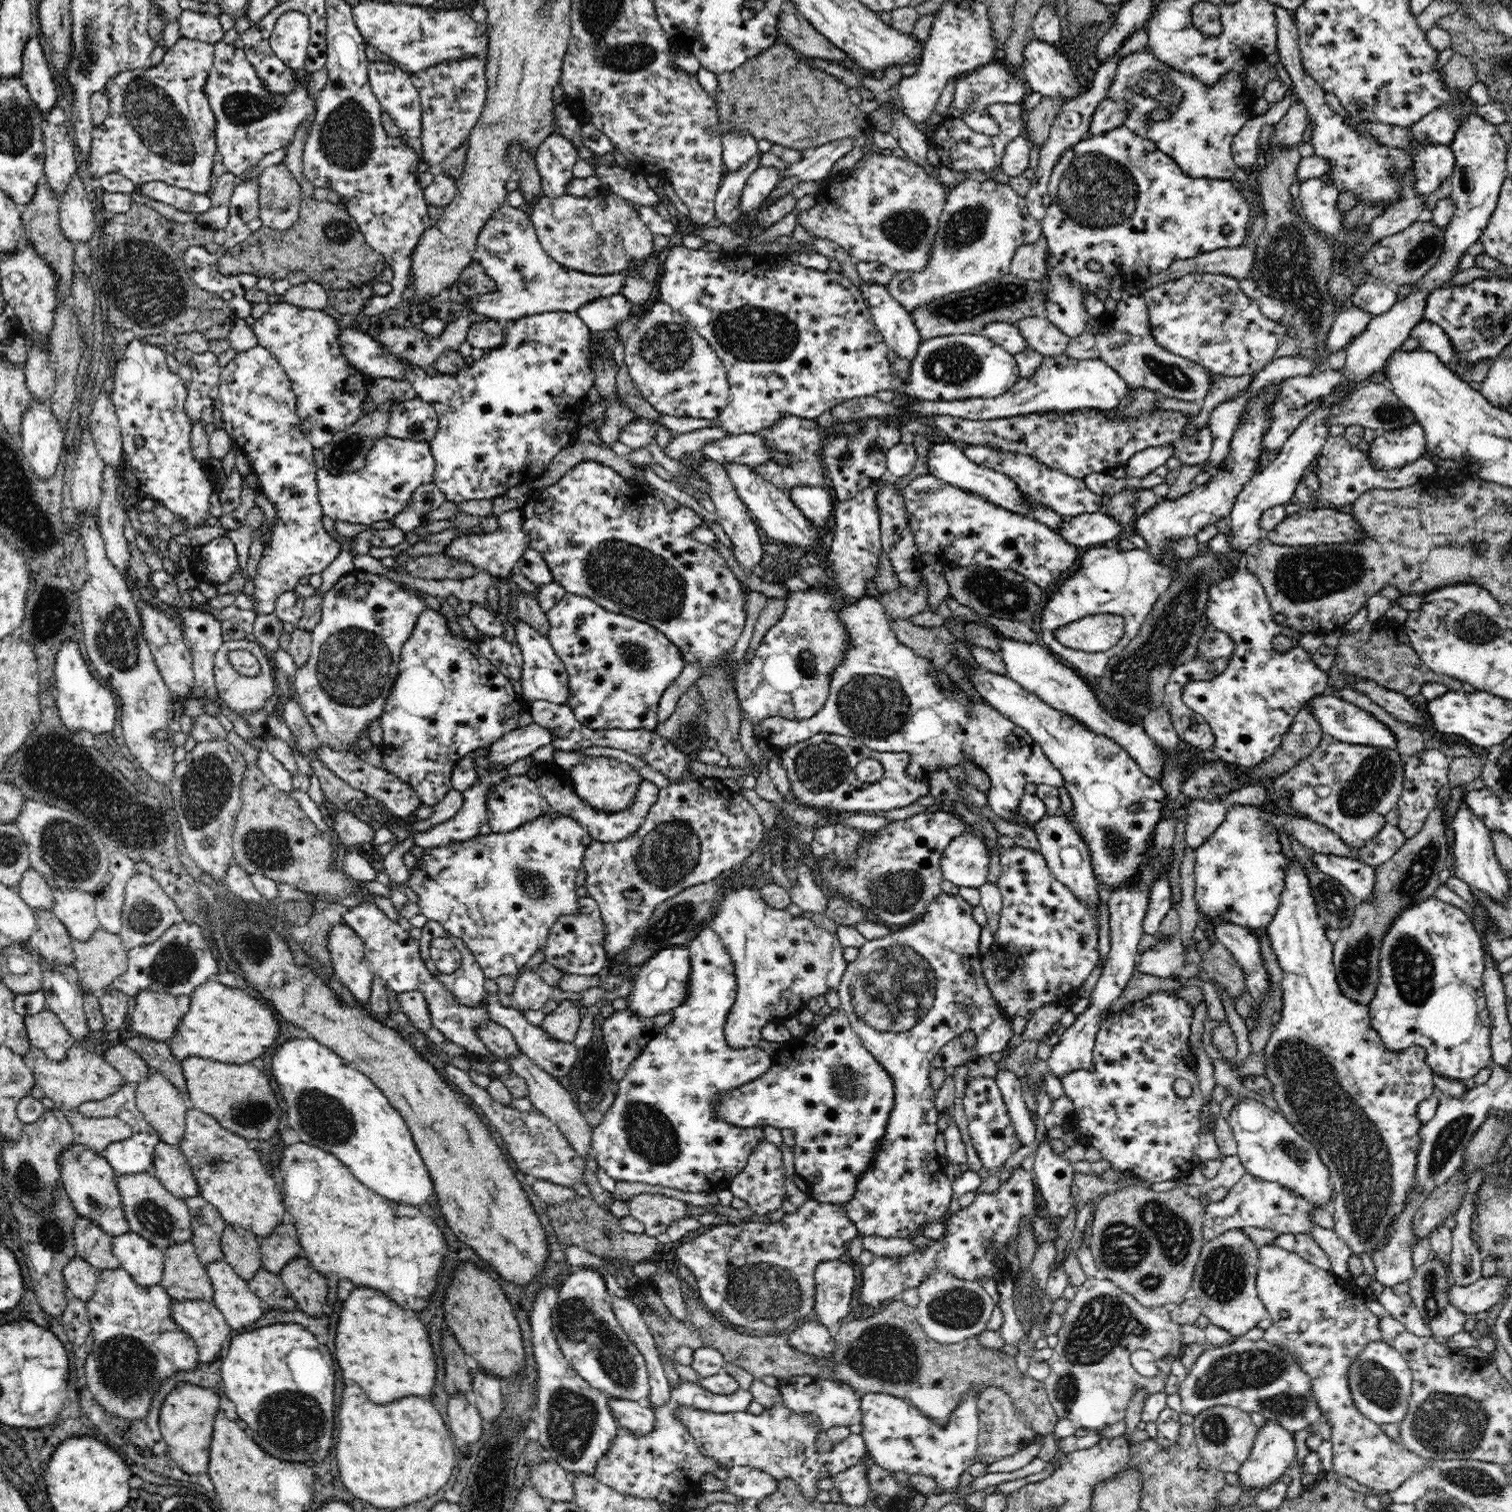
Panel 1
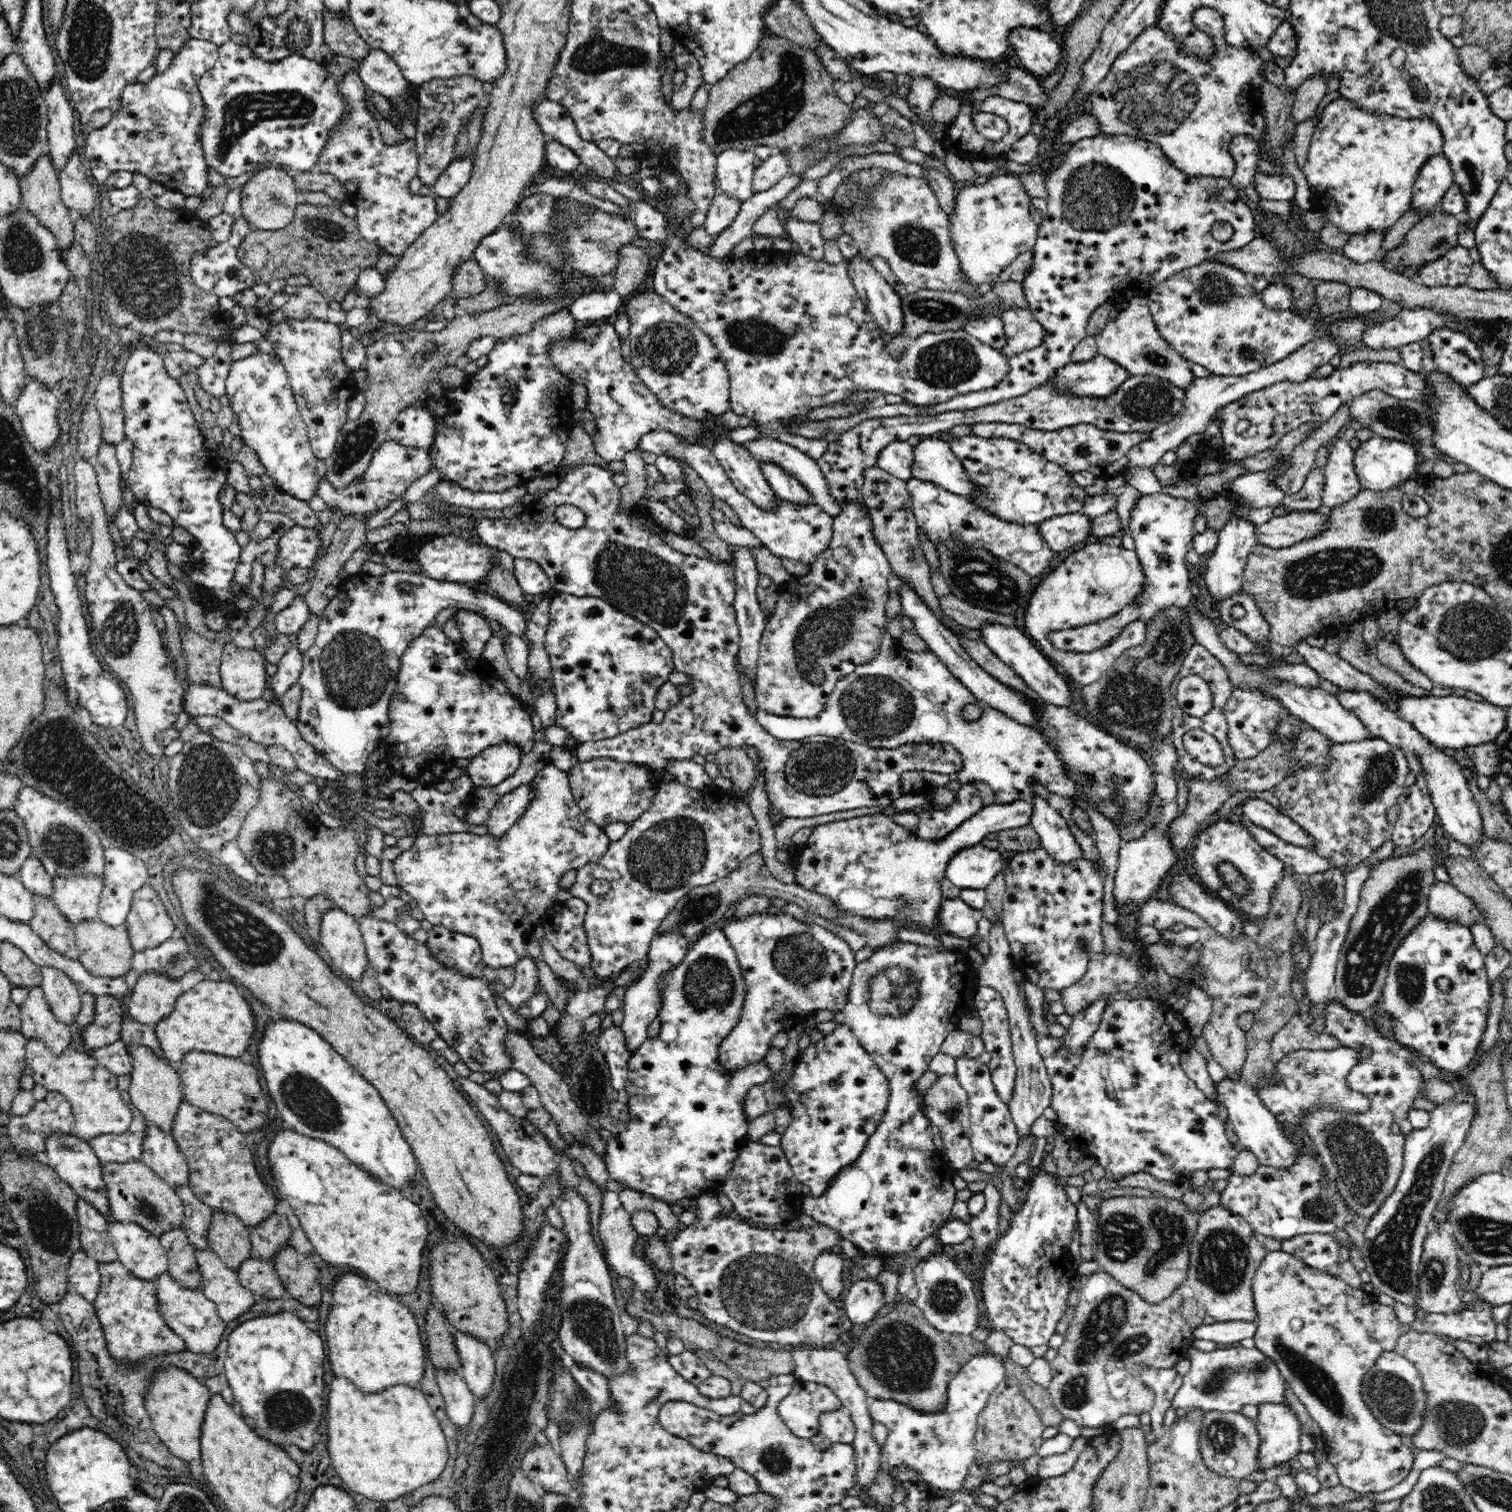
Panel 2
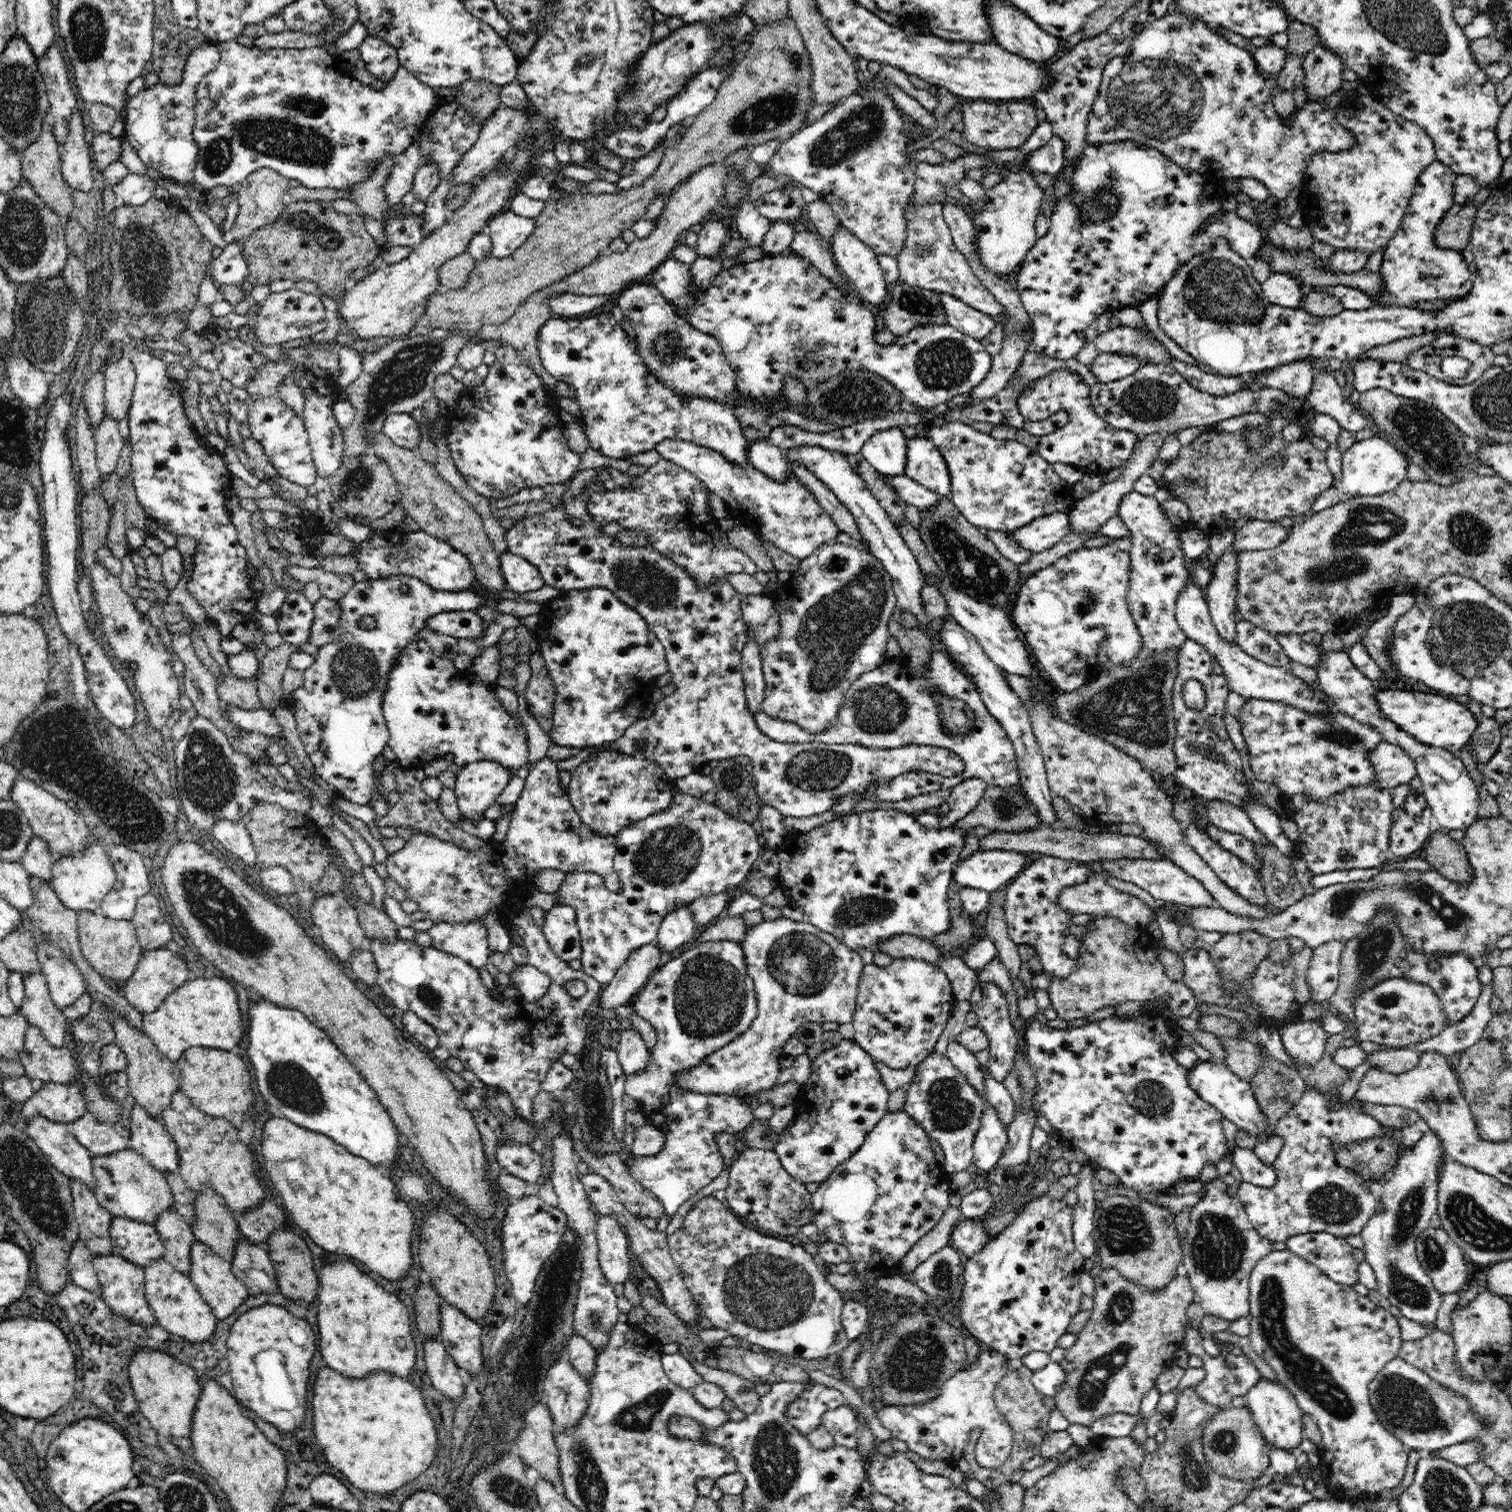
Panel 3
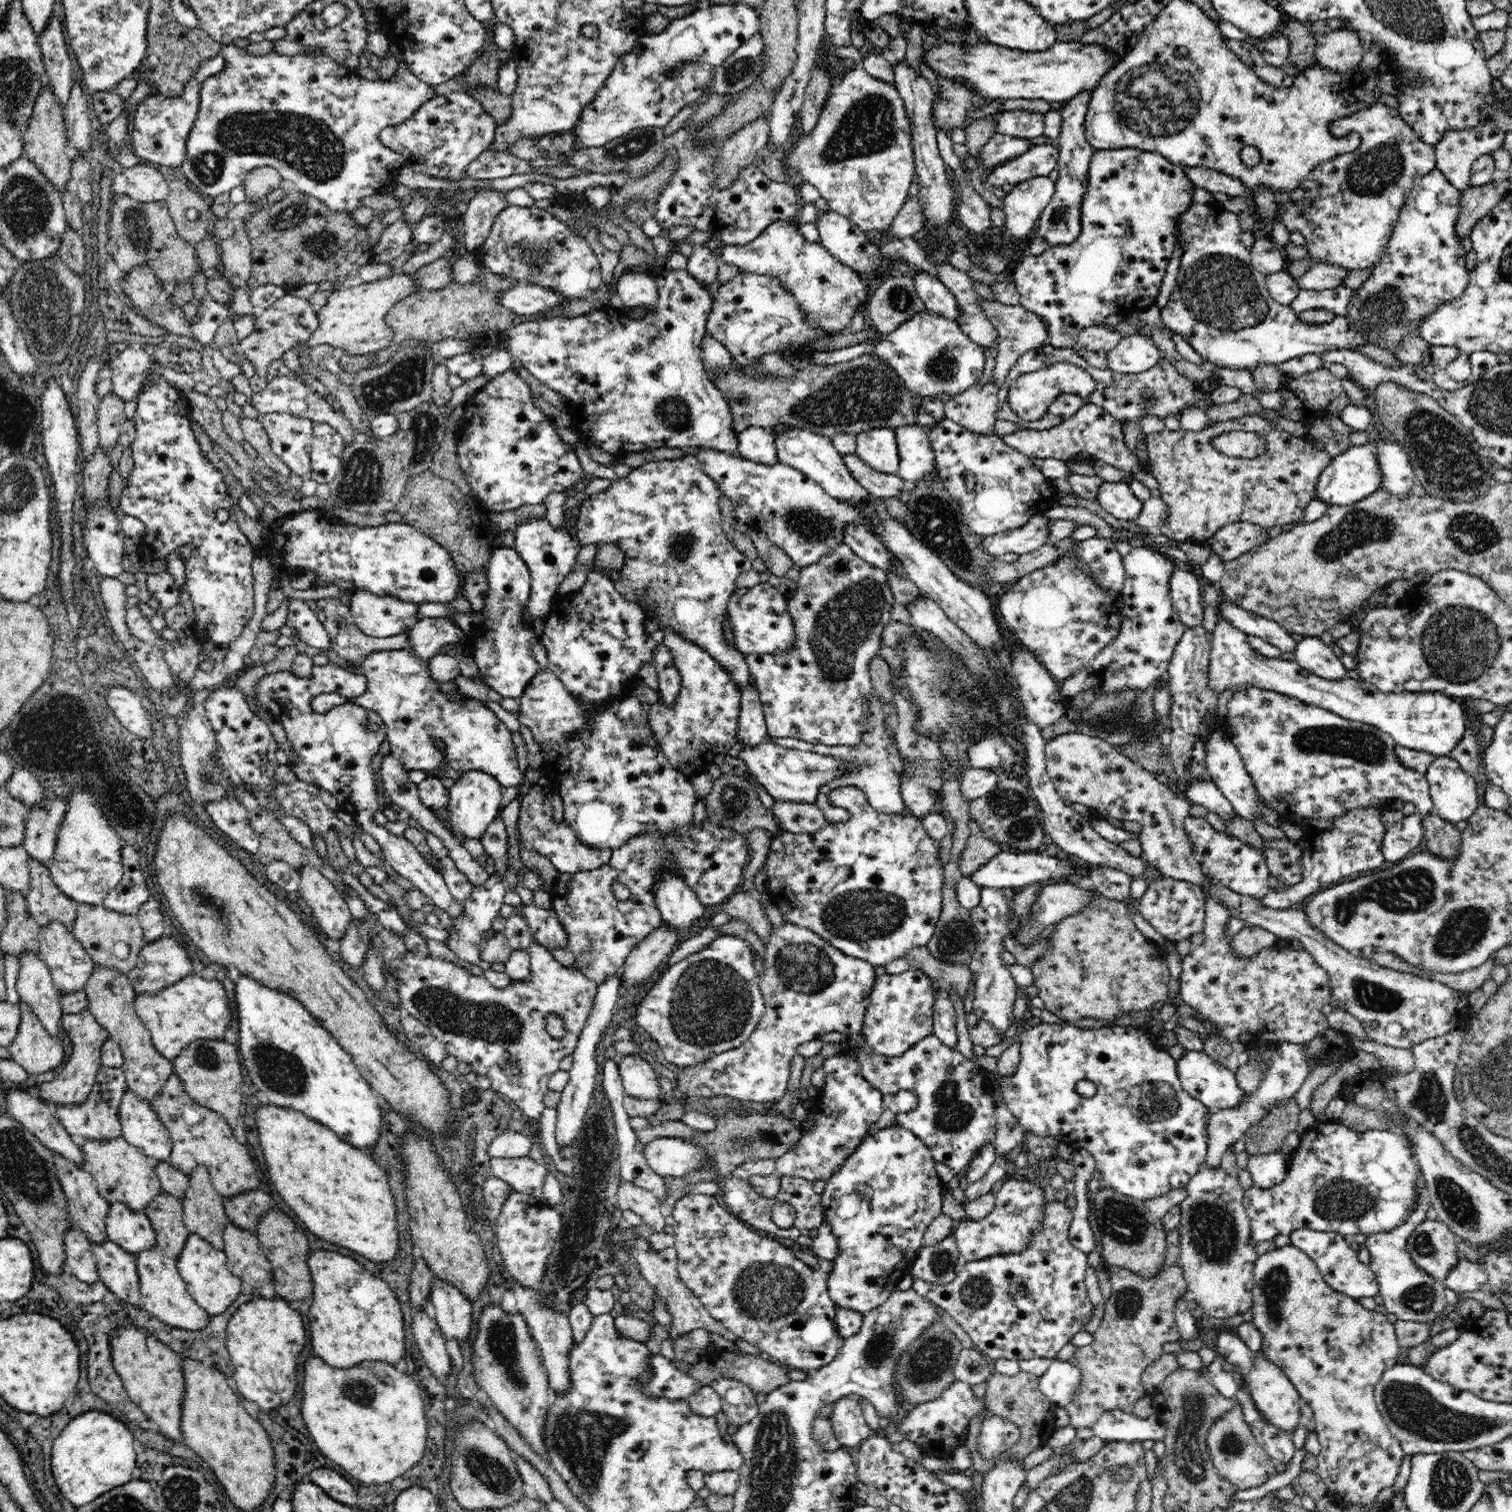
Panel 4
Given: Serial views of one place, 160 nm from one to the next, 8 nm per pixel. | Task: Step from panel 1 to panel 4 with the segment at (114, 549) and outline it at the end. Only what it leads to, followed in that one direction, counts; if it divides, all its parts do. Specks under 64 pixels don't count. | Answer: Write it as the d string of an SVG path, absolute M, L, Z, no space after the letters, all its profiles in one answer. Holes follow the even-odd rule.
M114 392L100 401L97 412L99 446L106 452L119 442L121 426L125 421L124 404L124 399Z

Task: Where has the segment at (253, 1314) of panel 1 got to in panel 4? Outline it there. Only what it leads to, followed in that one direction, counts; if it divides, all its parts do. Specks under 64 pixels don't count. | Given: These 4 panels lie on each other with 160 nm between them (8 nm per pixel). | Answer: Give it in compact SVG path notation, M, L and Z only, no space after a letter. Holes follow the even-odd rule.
M196 1233L189 1235L185 1248L176 1261L190 1296L211 1316L223 1313L241 1293L242 1280L227 1267L225 1253Z

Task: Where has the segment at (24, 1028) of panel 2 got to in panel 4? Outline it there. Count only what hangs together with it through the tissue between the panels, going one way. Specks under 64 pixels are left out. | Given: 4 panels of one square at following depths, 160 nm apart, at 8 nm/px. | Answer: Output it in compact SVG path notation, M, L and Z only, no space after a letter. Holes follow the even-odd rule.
M24 951L19 956L16 988L20 1000L38 1016L48 1033L56 1037L63 1015L60 994L54 986L48 965L39 955Z

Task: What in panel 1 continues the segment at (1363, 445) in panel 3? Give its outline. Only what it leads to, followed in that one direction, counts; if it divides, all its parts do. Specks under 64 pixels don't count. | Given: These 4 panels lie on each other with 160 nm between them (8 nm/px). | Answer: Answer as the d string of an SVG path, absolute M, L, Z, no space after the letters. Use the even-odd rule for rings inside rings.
M1418 422L1410 426L1380 432L1369 444L1369 461L1382 470L1408 466L1426 452L1425 430Z

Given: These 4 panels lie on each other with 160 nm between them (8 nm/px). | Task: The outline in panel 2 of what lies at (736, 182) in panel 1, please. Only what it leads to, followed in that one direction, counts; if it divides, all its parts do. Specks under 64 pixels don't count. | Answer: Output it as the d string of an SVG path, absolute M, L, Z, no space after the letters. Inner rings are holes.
M723 192L714 197L712 204L707 212L705 223L703 224L706 232L716 238L718 237L736 218L739 213L742 200L732 198Z

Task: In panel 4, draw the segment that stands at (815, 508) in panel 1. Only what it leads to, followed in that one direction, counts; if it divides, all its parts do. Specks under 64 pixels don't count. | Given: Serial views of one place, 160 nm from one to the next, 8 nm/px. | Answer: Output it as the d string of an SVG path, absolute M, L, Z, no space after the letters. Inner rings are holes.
M748 426L737 434L738 454L755 463L773 465L779 462L775 438L771 430Z

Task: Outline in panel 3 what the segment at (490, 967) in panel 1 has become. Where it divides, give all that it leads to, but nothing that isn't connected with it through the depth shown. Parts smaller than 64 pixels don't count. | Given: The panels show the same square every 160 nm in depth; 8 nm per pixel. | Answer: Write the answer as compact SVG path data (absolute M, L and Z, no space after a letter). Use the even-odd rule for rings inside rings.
M549 757L539 760L529 770L522 794L513 806L511 821L505 840L501 843L487 841L485 848L462 847L457 843L422 832L415 832L404 848L392 853L385 861L388 876L406 891L406 896L419 904L419 910L426 912L426 917L439 922L466 924L468 921L482 921L486 925L488 947L490 953L509 952L512 938L506 930L506 912L516 914L520 906L506 906L508 902L518 902L518 896L532 888L532 878L540 870L560 870L566 874L576 872L596 873L602 875L605 888L610 891L622 890L622 883L613 866L617 854L615 835L602 835L590 830L570 802L567 791L560 787L557 763Z

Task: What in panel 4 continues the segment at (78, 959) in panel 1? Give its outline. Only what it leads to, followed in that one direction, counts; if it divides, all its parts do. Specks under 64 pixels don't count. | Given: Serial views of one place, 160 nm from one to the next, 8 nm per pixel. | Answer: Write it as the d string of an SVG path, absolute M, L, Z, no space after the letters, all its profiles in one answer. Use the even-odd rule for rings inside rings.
M79 903L77 915L71 928L78 944L92 957L100 968L116 969L125 975L135 966L140 951L147 945L137 915L106 909L103 904L87 905Z

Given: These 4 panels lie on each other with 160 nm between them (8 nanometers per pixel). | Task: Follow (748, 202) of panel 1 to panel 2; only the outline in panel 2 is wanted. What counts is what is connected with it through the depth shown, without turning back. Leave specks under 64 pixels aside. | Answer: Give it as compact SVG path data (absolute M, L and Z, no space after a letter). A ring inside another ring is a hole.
M774 151L758 168L755 168L752 182L754 192L762 192L772 188L789 174L789 154L786 151Z

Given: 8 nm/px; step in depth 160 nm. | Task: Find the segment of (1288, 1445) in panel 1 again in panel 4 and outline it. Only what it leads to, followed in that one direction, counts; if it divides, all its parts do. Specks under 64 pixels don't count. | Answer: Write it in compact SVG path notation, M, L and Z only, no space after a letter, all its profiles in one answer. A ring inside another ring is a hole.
M1262 1350L1255 1353L1253 1369L1249 1372L1247 1380L1250 1398L1254 1401L1258 1412L1262 1413L1262 1417L1282 1431L1294 1432L1300 1424L1302 1400L1290 1379L1286 1377L1282 1369L1266 1360L1266 1355L1262 1353Z

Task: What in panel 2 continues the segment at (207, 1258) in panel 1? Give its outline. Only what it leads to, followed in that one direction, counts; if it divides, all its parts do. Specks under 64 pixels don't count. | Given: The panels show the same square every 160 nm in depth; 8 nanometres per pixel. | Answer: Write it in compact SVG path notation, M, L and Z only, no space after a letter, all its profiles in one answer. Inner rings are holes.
M188 1184L176 1187L175 1192L185 1206L182 1227L194 1245L194 1250L210 1249L207 1234L214 1209L200 1201Z

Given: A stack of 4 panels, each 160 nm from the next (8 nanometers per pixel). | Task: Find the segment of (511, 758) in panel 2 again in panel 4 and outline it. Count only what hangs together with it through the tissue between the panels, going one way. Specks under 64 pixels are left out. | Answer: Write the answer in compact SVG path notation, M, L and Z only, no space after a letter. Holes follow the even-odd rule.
M468 770L461 773L460 777L455 780L454 785L449 788L448 819L442 822L443 825L458 841L462 836L476 838L476 840L480 839L488 825L501 810L500 800L503 792L504 788L492 774L486 774L482 770Z

